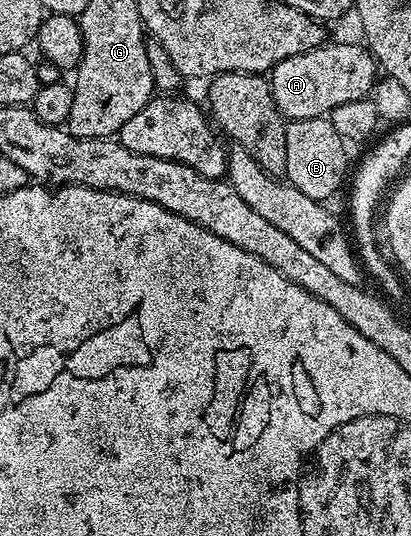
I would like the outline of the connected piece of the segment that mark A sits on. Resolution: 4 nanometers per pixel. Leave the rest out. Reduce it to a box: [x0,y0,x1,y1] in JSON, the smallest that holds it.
[270,41,376,121]

